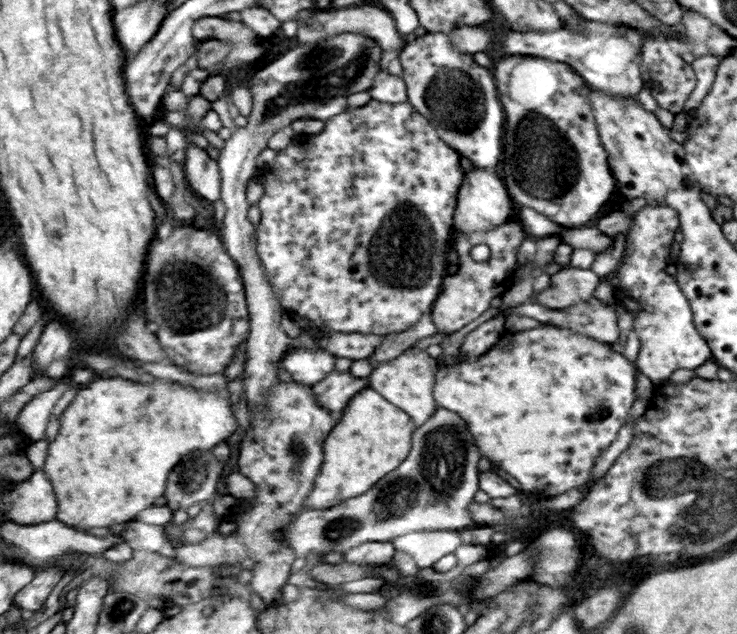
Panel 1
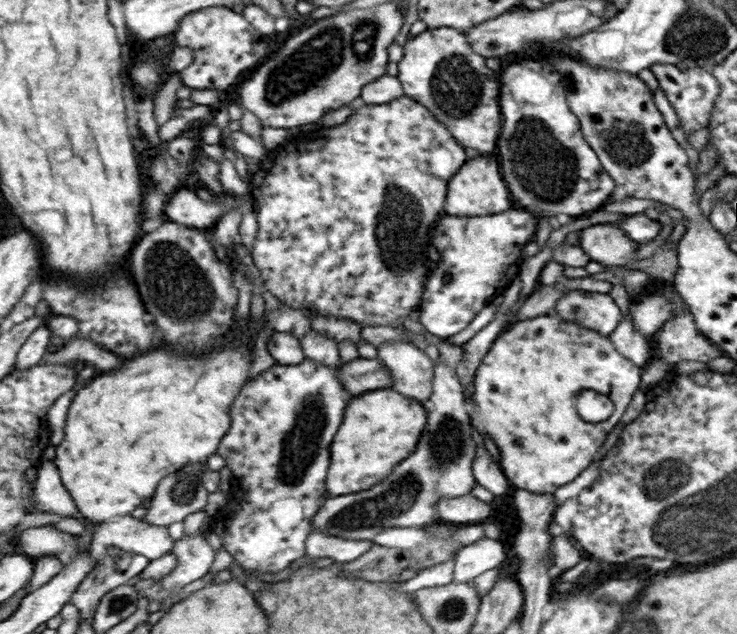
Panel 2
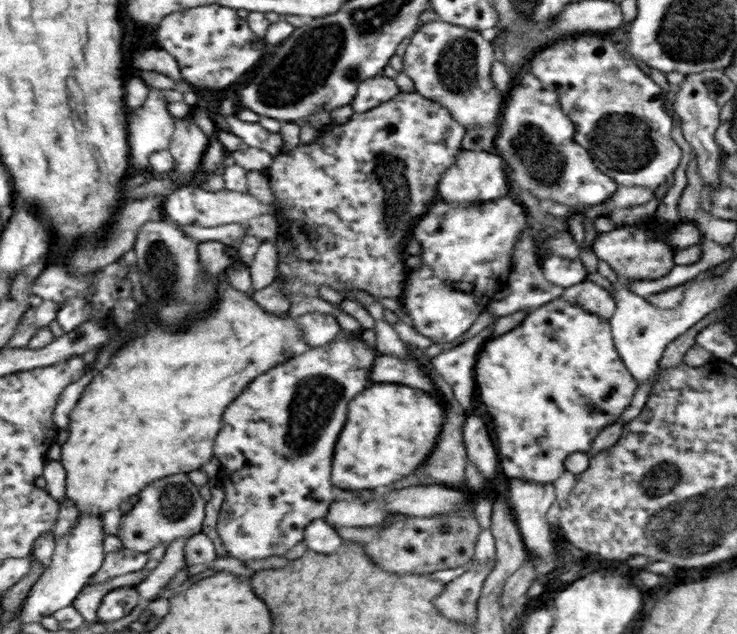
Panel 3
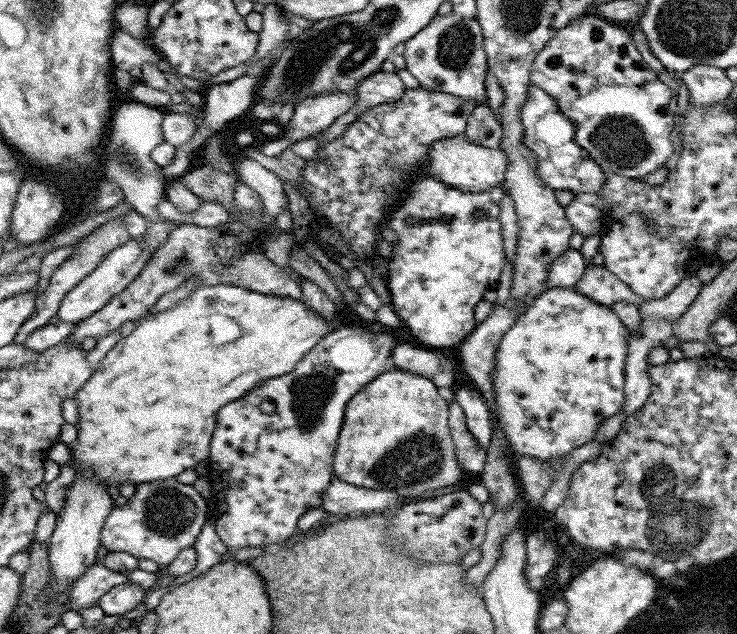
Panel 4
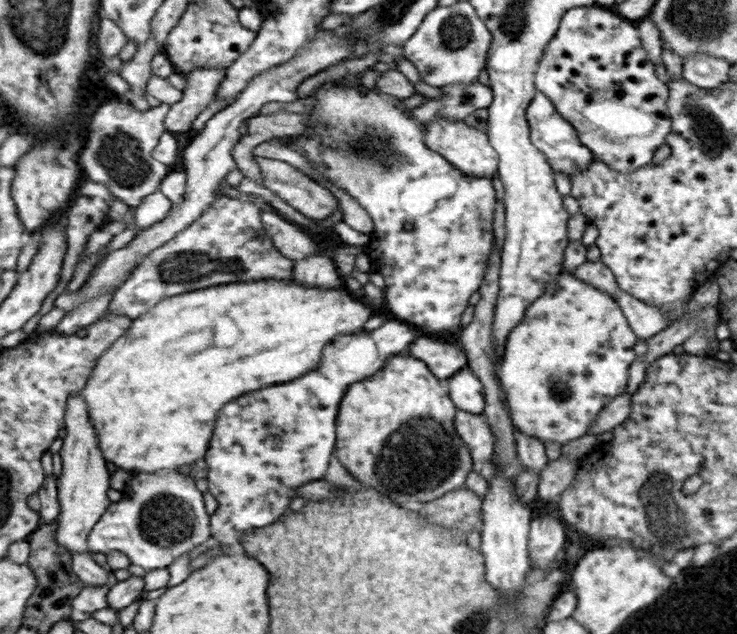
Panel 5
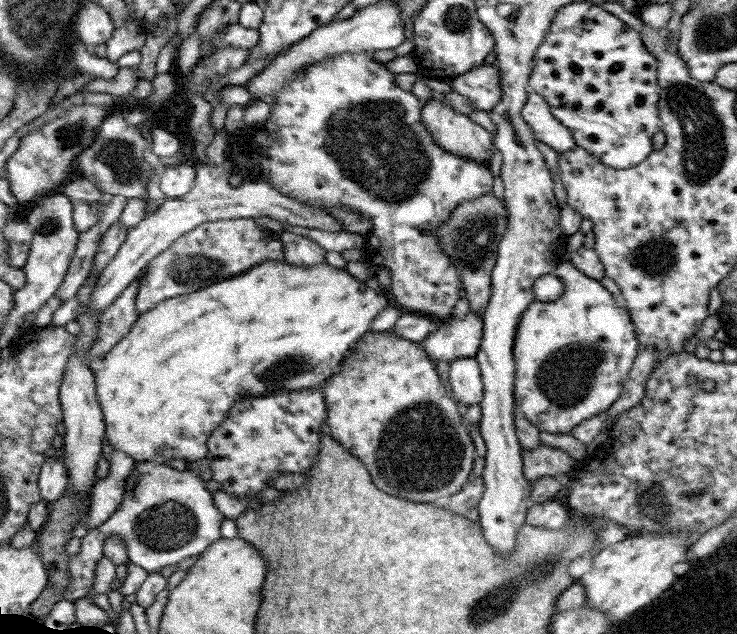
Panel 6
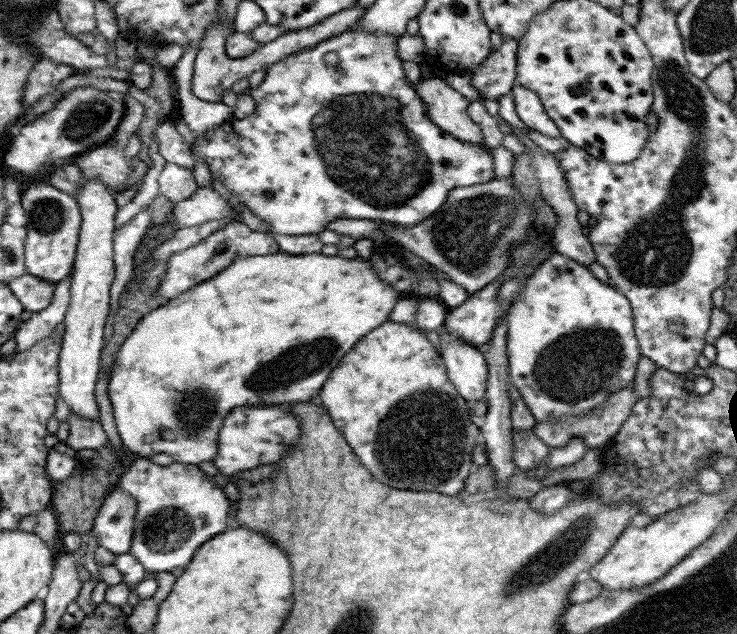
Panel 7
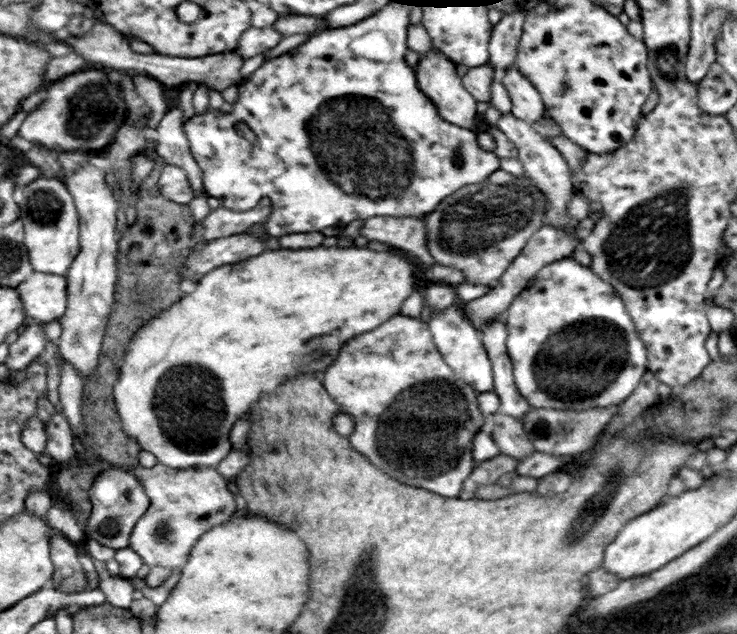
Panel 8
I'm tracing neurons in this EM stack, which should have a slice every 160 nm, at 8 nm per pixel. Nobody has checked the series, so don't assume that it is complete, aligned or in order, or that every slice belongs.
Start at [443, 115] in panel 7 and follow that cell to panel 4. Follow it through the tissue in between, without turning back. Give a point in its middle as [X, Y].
[469, 167]

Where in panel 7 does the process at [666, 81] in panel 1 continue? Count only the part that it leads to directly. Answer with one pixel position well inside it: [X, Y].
[723, 19]

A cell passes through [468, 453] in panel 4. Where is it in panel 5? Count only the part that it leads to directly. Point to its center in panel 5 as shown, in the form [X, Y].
[473, 429]

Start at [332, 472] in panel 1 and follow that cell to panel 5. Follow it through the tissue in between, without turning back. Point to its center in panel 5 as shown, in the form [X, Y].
[397, 432]

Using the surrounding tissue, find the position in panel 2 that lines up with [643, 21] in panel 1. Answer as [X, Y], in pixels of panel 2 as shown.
[643, 21]

